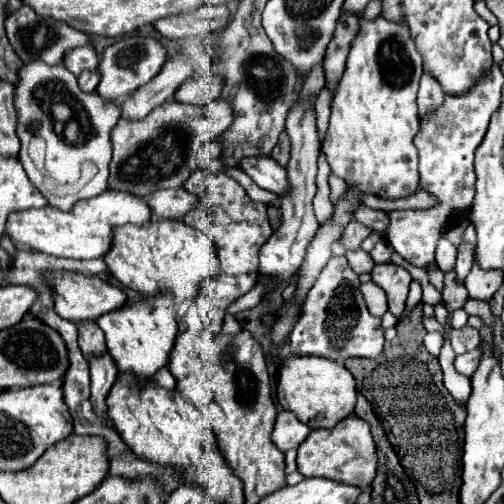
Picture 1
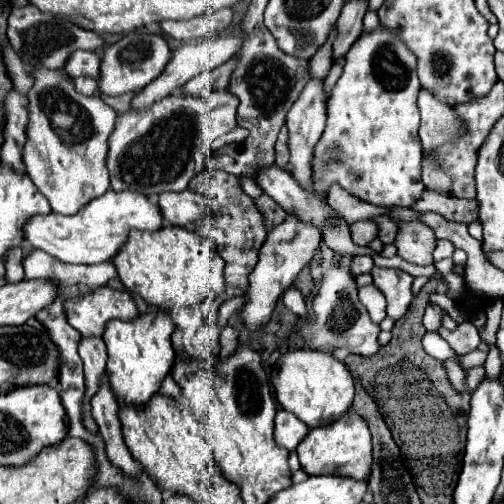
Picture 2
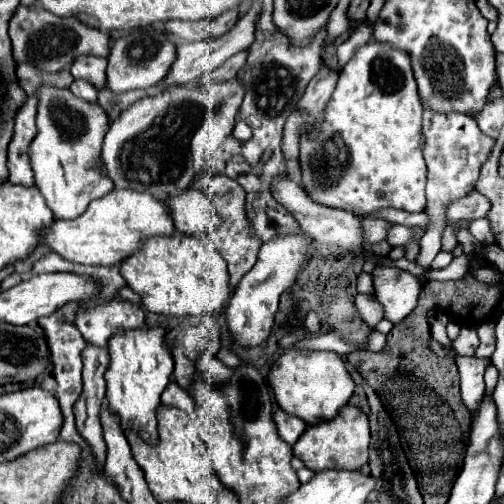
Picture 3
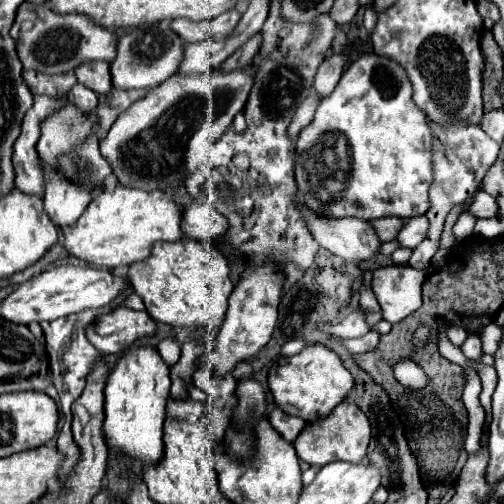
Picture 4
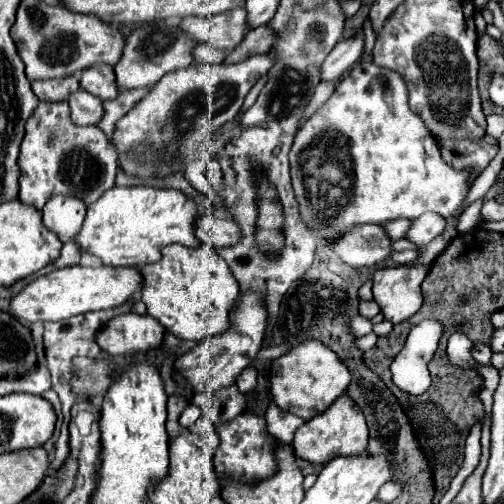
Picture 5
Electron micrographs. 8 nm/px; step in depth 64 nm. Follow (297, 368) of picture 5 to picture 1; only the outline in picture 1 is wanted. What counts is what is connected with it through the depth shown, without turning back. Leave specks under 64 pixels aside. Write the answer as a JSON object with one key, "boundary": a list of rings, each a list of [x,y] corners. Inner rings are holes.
{"boundary":[[[288,356],[278,370],[276,396],[284,410],[294,412],[310,428],[334,428],[354,412],[356,382],[344,364],[324,360],[322,356]]]}

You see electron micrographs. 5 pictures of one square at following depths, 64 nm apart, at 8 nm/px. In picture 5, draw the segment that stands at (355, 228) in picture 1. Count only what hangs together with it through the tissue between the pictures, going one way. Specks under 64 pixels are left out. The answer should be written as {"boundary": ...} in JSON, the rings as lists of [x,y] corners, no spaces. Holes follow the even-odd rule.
{"boundary":[[[392,220],[392,222],[384,224],[384,230],[388,232],[388,236],[392,240],[400,240],[400,238],[404,238],[408,234],[410,226],[412,226],[410,220]]]}

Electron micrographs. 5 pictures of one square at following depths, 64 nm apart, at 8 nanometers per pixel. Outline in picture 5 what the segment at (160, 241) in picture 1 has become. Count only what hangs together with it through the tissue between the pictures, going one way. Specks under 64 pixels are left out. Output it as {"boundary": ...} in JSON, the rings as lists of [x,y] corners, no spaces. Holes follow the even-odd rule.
{"boundary":[[[170,244],[162,250],[162,260],[142,266],[140,272],[144,276],[140,300],[146,304],[148,314],[154,316],[176,338],[204,342],[232,328],[230,316],[238,306],[240,286],[228,264],[210,244],[202,244],[200,248]]]}

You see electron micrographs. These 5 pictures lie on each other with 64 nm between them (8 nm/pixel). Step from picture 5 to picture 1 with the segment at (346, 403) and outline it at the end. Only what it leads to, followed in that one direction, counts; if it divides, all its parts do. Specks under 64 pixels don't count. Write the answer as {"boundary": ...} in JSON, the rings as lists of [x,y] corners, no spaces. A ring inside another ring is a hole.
{"boundary":[[[356,414],[340,420],[340,424],[330,430],[312,430],[308,440],[304,440],[304,444],[298,448],[298,470],[306,478],[332,478],[360,488],[370,486],[372,478],[376,476],[376,462],[376,444],[368,422],[360,420]]]}

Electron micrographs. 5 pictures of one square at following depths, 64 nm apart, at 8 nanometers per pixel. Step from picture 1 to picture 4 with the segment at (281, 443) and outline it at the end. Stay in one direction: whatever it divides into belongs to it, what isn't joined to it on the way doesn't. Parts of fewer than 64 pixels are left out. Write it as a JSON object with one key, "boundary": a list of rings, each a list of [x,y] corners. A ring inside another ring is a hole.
{"boundary":[[[274,408],[268,414],[268,422],[272,424],[272,428],[288,442],[294,442],[296,436],[300,434],[300,430],[306,426],[306,422],[298,416],[288,416],[286,412],[282,412],[280,408]]]}

